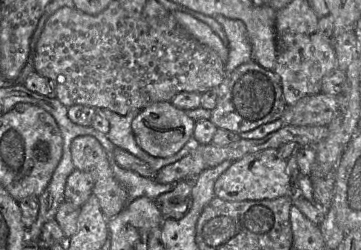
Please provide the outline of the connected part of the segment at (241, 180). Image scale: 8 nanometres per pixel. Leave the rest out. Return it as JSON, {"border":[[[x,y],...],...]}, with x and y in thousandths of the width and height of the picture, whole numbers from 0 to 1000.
{"border":[[[756,592],[681,616],[662,640],[645,644],[598,720],[593,772],[598,788],[626,804],[762,796],[801,784],[839,860],[875,900],[892,892],[906,840],[906,832],[875,824],[873,808],[853,804],[834,776],[817,776],[806,712],[795,692],[795,640],[784,636],[767,596]]]}

